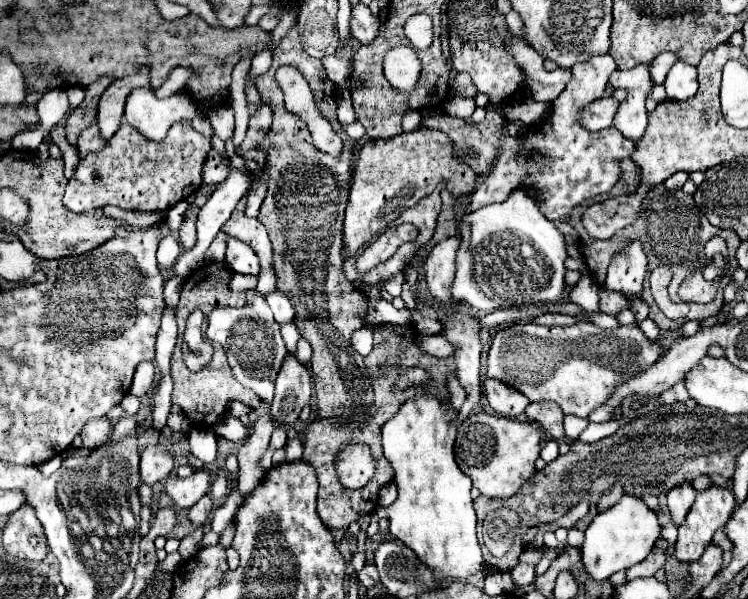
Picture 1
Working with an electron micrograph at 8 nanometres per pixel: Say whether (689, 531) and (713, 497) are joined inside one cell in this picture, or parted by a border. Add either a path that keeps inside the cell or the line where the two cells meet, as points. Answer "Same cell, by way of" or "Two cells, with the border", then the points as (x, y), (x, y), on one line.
Same cell, by way of (707, 520)

